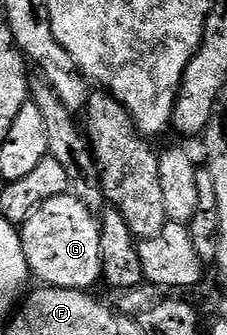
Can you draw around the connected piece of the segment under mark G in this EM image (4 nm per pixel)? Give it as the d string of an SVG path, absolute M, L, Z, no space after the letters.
M65 194L50 198L19 229L20 241L24 247L29 273L40 279L41 285L50 288L69 288L70 290L92 290L101 283L100 274L100 225L91 209L85 207L75 194Z

